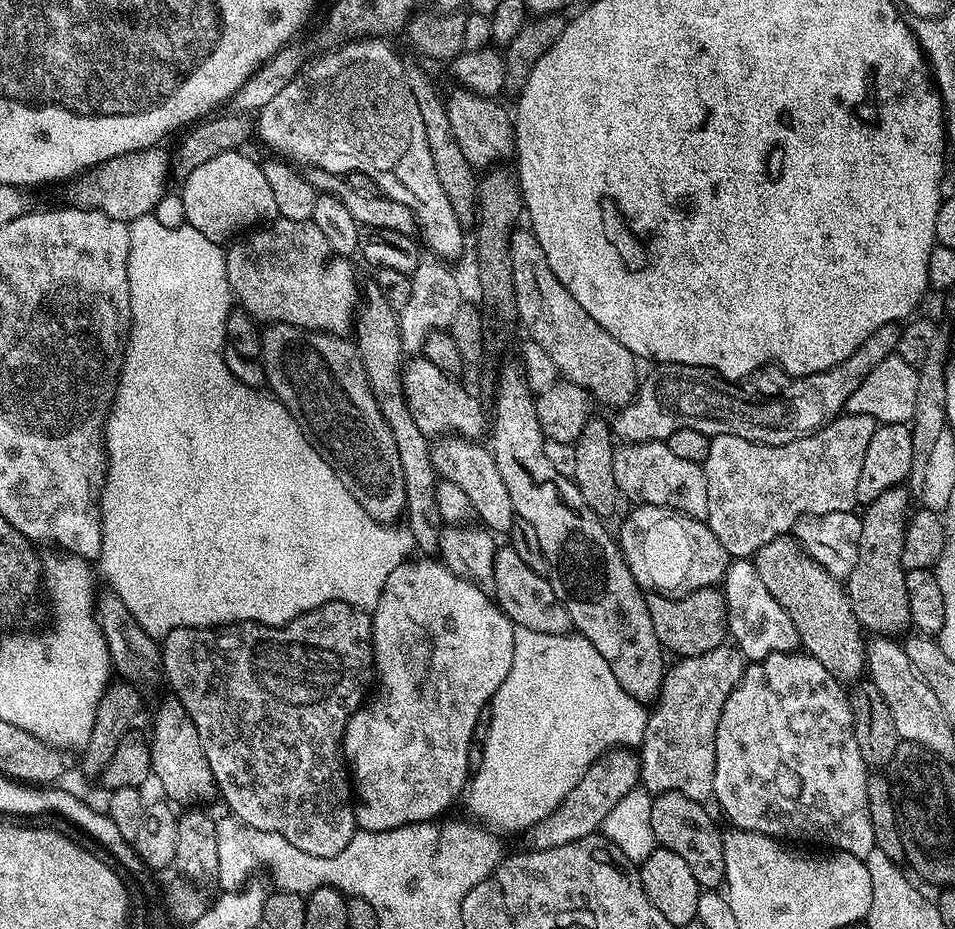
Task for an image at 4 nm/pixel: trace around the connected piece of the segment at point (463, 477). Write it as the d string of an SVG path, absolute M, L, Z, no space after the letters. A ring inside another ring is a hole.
M452 438L447 442L433 443L431 456L437 477L440 480L454 482L454 486L458 486L466 493L466 498L470 498L472 503L475 519L483 527L496 534L501 534L500 532L511 533L512 524L518 517L510 502L506 482L502 482L502 474L498 474L498 466L494 462L491 451L485 445L483 448L480 442Z

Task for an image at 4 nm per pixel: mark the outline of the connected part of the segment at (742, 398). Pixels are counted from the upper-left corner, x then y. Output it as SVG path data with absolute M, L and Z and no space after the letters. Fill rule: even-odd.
M887 324L874 330L846 362L825 372L795 378L775 366L742 380L727 380L712 368L656 364L649 367L652 369L645 376L643 373L633 400L619 409L616 417L611 417L610 431L617 441L625 444L647 440L667 442L674 430L683 428L702 430L709 438L734 434L759 444L789 444L820 431L841 415L847 409L850 394L862 386L866 374L895 353L899 337L900 328Z

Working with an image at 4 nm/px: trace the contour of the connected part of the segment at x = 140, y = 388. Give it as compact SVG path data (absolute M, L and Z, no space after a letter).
M149 214L128 224L130 254L128 255L128 277L130 278L130 314L132 328L128 331L128 349L124 351L124 365L120 381L112 399L112 409L104 423L104 449L108 455L108 472L104 476L104 487L100 489L100 572L109 589L134 614L138 626L147 636L162 638L175 628L218 628L252 620L280 628L303 612L314 610L326 602L346 602L369 614L376 611L378 598L386 586L386 578L398 570L404 561L413 555L414 538L406 526L399 523L380 524L342 486L338 474L330 470L328 463L318 454L316 447L308 441L298 422L288 413L286 405L263 391L247 388L224 361L226 353L226 320L234 310L232 288L226 278L225 249L211 241L198 230L183 226L167 229Z

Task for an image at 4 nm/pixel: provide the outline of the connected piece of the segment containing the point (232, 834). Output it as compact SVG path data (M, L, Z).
M224 814L216 820L216 833L218 834L218 870L215 883L224 890L239 890L249 883L256 860L272 875L277 889L282 892L299 892L307 894L324 888L324 864L322 857L306 854L294 846L294 842L286 842L282 834L274 834L266 830L249 828L240 823L235 816Z

